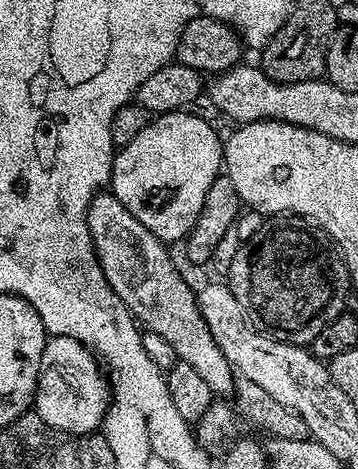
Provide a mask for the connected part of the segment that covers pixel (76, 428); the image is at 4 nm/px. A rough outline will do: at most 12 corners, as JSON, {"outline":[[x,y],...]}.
{"outline":[[51,335],[34,412],[67,434],[103,425],[107,377],[91,349]]}

